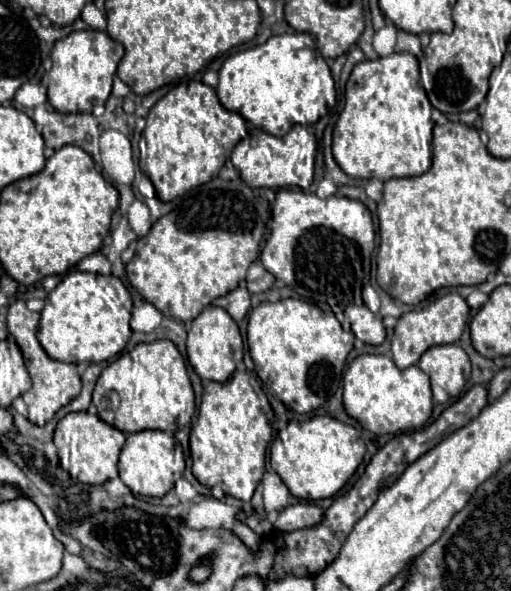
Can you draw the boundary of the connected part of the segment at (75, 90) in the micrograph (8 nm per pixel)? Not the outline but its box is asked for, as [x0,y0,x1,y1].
[48,31,124,113]

